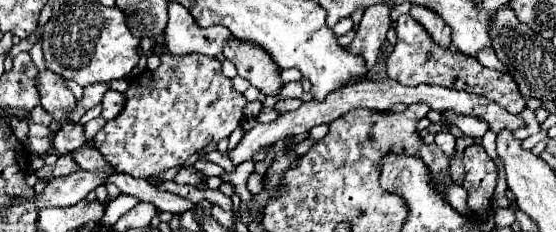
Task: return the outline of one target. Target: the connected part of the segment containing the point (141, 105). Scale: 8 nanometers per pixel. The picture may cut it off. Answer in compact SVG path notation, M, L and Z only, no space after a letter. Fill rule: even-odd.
M157 42L153 52L161 58L161 66L153 72L143 72L139 84L131 84L125 92L123 112L109 120L95 136L97 150L107 158L107 162L117 170L131 174L133 178L149 178L169 168L179 168L183 162L203 150L211 142L219 142L221 138L229 138L229 134L241 124L243 108L247 104L245 96L237 92L227 76L221 72L221 62L203 54L185 54L173 56L167 52L165 42Z

